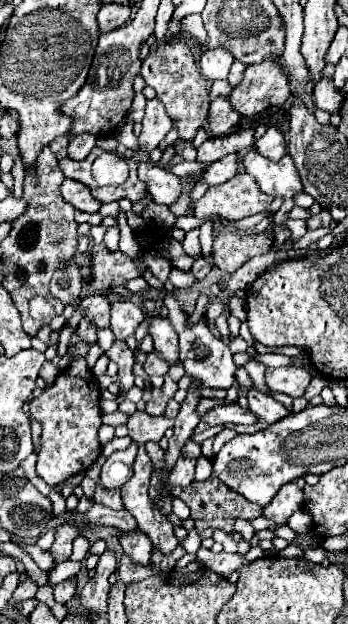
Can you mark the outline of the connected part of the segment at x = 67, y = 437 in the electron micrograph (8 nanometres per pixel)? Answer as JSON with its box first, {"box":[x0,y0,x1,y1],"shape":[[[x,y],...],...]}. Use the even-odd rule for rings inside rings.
{"box":[30,334,102,484],"shape":[[[72,334],[72,340],[70,340],[70,344],[74,344],[74,348],[72,348],[72,364],[64,370],[64,372],[60,372],[60,376],[54,380],[54,384],[52,386],[48,386],[38,398],[34,398],[32,402],[30,402],[30,414],[40,422],[40,426],[42,426],[42,434],[40,434],[40,446],[38,446],[38,462],[36,462],[36,474],[46,482],[46,484],[60,484],[60,482],[64,482],[68,476],[72,476],[72,474],[78,474],[78,472],[84,472],[96,458],[98,458],[98,454],[100,454],[100,442],[98,442],[98,428],[102,426],[102,420],[100,420],[100,416],[102,416],[102,412],[100,412],[100,388],[98,388],[98,382],[96,382],[96,378],[94,378],[94,374],[86,368],[86,362],[84,362],[84,354],[88,352],[88,344],[82,344],[74,334]]]}

